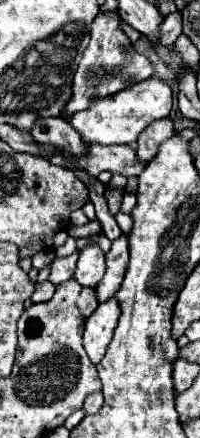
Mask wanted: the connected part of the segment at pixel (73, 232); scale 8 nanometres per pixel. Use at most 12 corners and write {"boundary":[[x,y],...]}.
{"boundary":[[98,220],[86,225],[72,226],[68,230],[71,236],[88,237],[100,232]]}

